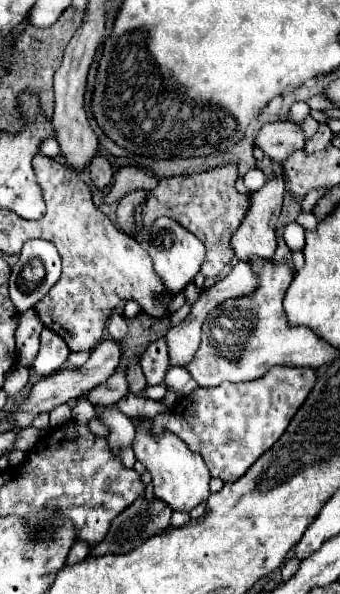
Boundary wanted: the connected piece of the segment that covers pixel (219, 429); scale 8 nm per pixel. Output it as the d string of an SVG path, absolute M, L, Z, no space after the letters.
M274 367L256 381L220 383L216 387L196 389L178 399L168 413L156 415L154 431L174 431L192 451L204 457L212 477L236 481L282 437L314 383L316 371L312 367Z

